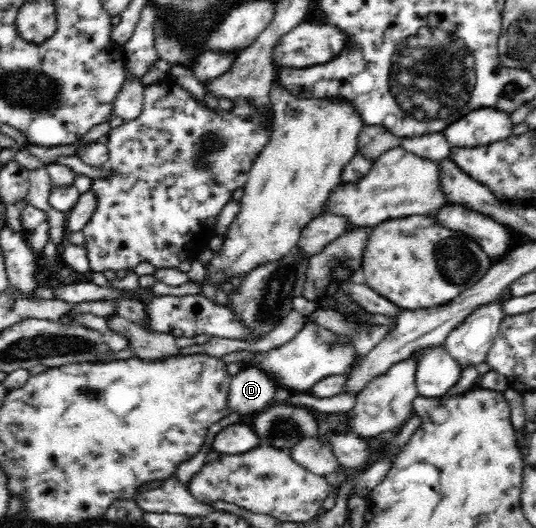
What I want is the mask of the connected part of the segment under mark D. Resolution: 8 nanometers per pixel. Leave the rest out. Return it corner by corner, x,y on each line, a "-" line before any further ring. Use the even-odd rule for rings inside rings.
255,362
248,364
231,378
229,410
242,415
246,421
271,405
279,388
276,380

